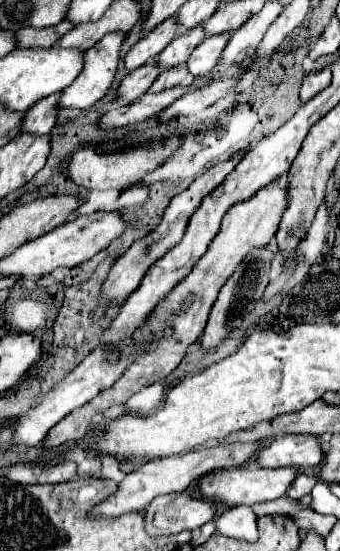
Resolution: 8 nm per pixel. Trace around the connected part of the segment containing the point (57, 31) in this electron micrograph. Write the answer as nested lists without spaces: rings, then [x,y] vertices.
[[[64,19],[60,25],[52,25],[52,27],[44,27],[44,29],[34,29],[34,27],[20,29],[16,33],[18,47],[52,47],[72,27],[74,27],[74,23]]]

